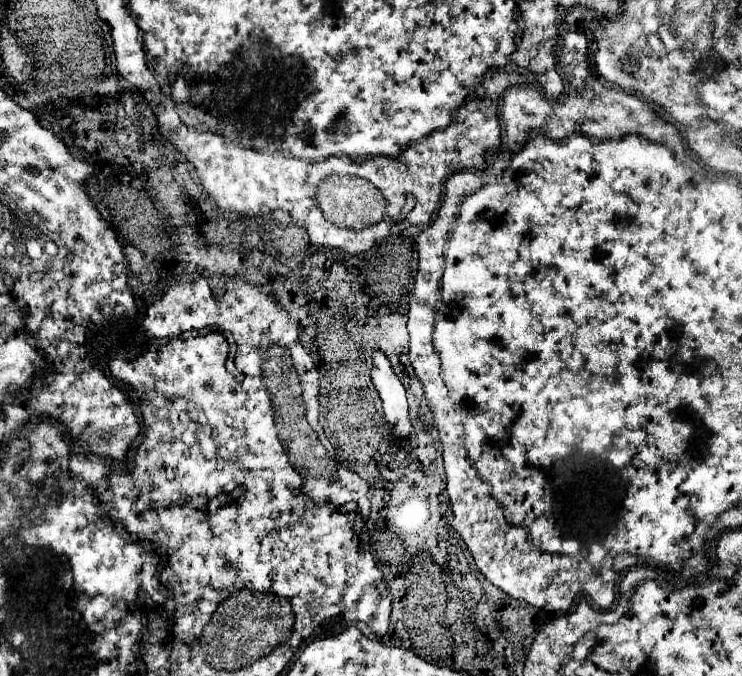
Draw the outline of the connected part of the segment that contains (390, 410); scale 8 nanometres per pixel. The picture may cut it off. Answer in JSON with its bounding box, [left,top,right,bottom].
[372,351,412,449]

